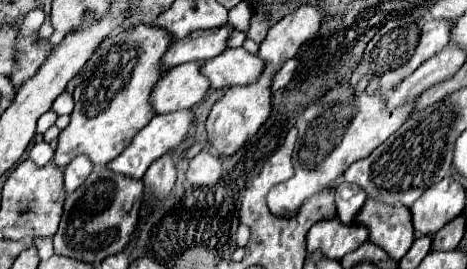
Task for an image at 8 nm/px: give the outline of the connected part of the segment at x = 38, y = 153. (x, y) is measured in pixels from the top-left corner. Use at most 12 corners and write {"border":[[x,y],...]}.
{"border":[[40,142],[30,150],[30,160],[44,166],[52,160],[50,144]]}

